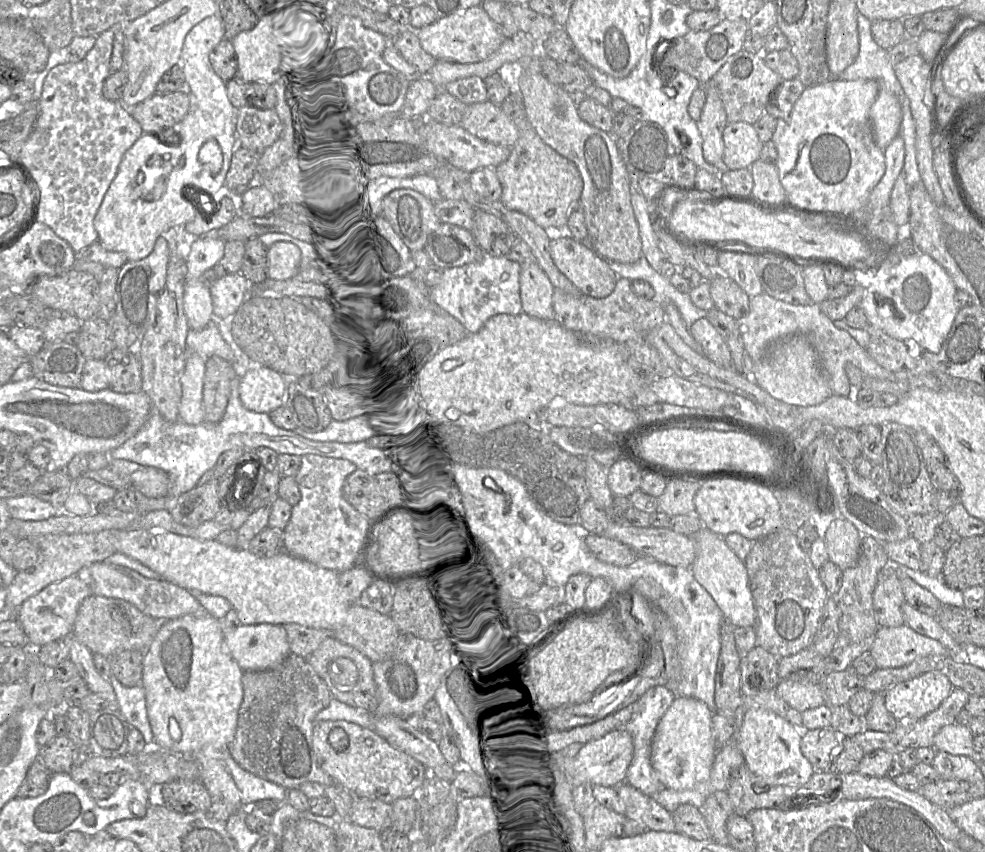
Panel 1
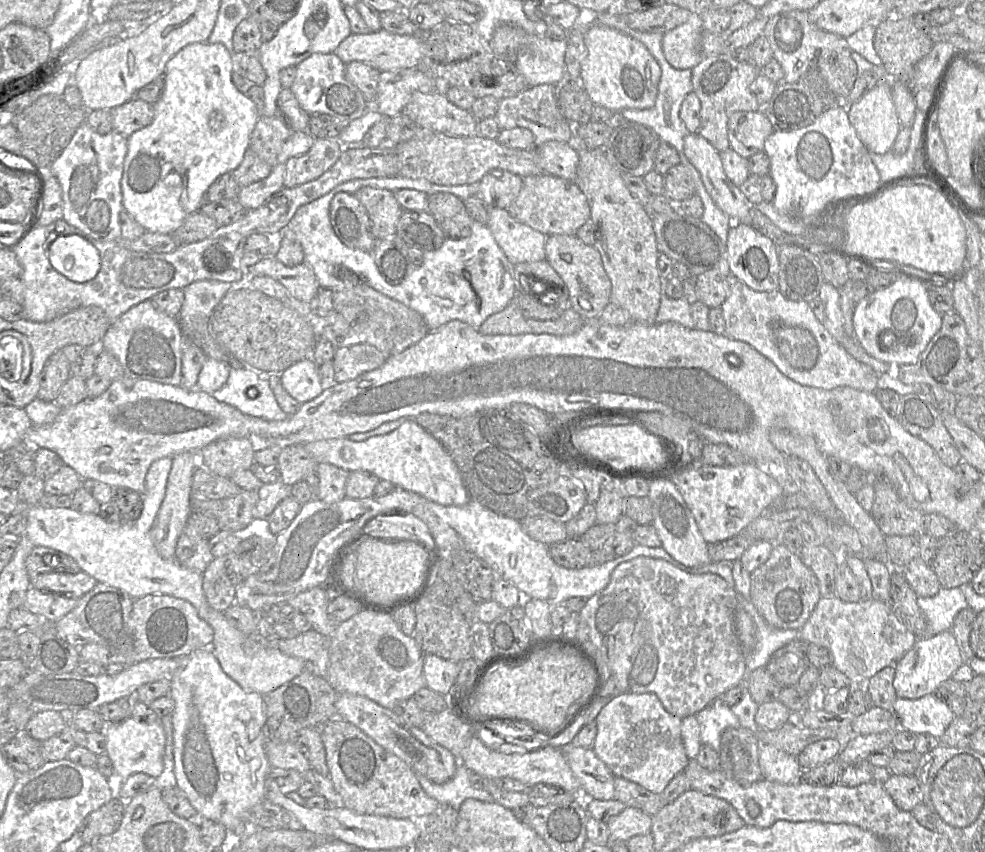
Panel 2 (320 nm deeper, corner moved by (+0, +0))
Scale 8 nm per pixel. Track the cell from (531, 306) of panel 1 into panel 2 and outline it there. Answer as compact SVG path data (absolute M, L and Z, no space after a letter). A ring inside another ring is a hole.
M489 207L487 227L513 265L546 259L546 235L517 221L507 209Z

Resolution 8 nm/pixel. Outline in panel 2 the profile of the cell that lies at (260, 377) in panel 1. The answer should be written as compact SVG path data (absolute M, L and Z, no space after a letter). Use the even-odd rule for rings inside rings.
M311 357L305 358L279 374L284 389L299 403L313 400L323 391L323 383Z

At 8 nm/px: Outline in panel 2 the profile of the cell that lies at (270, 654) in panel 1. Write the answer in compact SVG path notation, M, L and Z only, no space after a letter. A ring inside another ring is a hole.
M219 611L219 617L207 622L214 631L213 642L210 646L212 652L220 663L223 671L246 691L265 695L285 683L299 676L304 671L301 659L288 656L271 645L263 645L256 638L259 634L245 634L226 619L224 612Z

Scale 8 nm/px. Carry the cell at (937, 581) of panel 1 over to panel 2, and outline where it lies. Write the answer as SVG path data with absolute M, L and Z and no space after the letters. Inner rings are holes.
M941 587L932 597L918 597L917 604L927 619L927 636L950 630L957 614L969 605L960 587Z

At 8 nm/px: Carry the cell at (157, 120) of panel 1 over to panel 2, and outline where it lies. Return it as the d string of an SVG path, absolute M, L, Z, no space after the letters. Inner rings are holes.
M132 98L110 111L113 130L125 137L148 126L154 118L153 104L137 98Z

